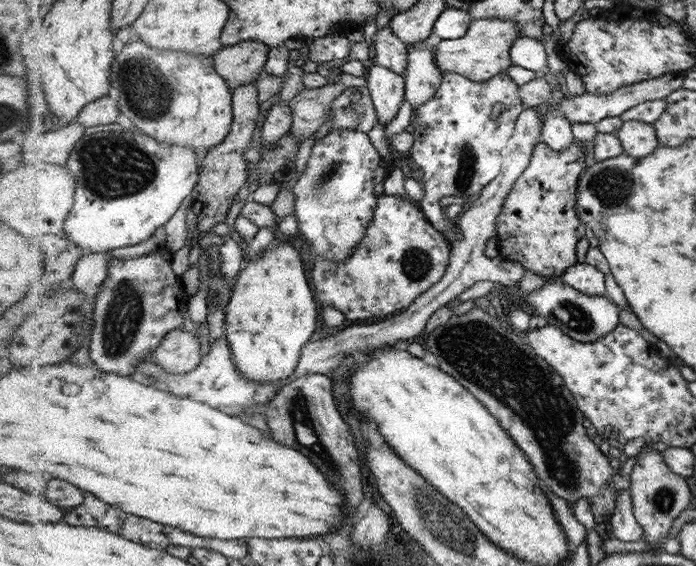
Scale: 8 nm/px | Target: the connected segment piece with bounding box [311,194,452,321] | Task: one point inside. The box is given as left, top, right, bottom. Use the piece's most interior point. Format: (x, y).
(402, 256)

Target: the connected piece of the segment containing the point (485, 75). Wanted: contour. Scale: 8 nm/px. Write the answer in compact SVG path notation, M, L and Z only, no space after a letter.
M504 18L471 20L470 30L459 39L436 40L435 61L443 73L458 72L472 81L484 82L493 76L507 72L512 66L511 48L516 39L524 36L515 21L503 20Z

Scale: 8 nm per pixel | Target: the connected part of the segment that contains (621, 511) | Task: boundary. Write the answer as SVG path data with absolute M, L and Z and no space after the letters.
M629 489L620 490L619 503L616 504L614 515L608 520L611 525L613 538L618 538L622 542L634 542L634 540L644 540L642 526L638 524L631 500Z

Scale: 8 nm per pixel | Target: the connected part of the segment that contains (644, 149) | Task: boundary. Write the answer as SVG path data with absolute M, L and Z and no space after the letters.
M627 120L614 132L623 142L628 156L642 158L652 154L659 146L655 126L637 120Z

